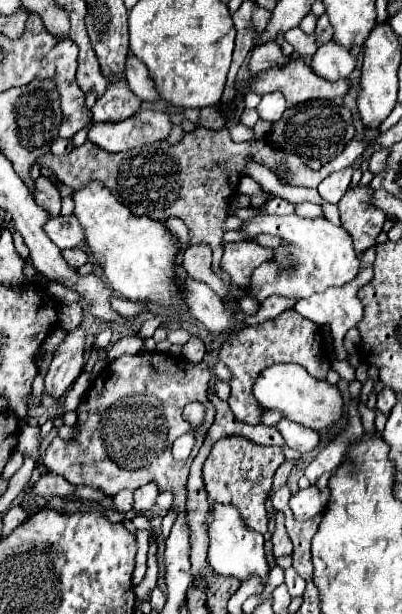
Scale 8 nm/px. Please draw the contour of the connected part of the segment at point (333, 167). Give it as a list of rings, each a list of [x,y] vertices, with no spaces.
[[[235,97],[229,105],[229,121],[223,129],[211,131],[211,129],[195,129],[191,133],[185,133],[181,143],[171,145],[167,141],[153,143],[147,147],[123,151],[123,153],[109,153],[101,147],[95,147],[95,143],[85,141],[81,147],[73,149],[71,153],[63,157],[55,157],[51,153],[45,153],[37,163],[43,167],[49,167],[59,181],[65,185],[79,189],[85,187],[91,181],[99,181],[109,191],[129,207],[133,215],[147,215],[157,221],[165,221],[169,215],[175,215],[185,221],[191,235],[191,245],[205,243],[213,249],[213,271],[217,277],[227,285],[233,297],[241,299],[247,295],[247,291],[235,283],[231,283],[231,277],[221,269],[221,255],[223,255],[223,221],[227,217],[229,199],[235,195],[239,177],[243,175],[243,165],[247,157],[253,157],[257,163],[275,169],[279,163],[283,163],[291,173],[291,185],[305,185],[305,187],[317,187],[327,175],[333,171],[341,171],[343,167],[351,165],[365,149],[363,141],[351,141],[343,153],[339,153],[331,163],[321,165],[319,171],[311,171],[301,163],[301,157],[275,151],[265,141],[249,141],[249,143],[235,143],[229,135],[229,127],[237,123],[237,117],[243,113],[245,103],[243,97]]]

